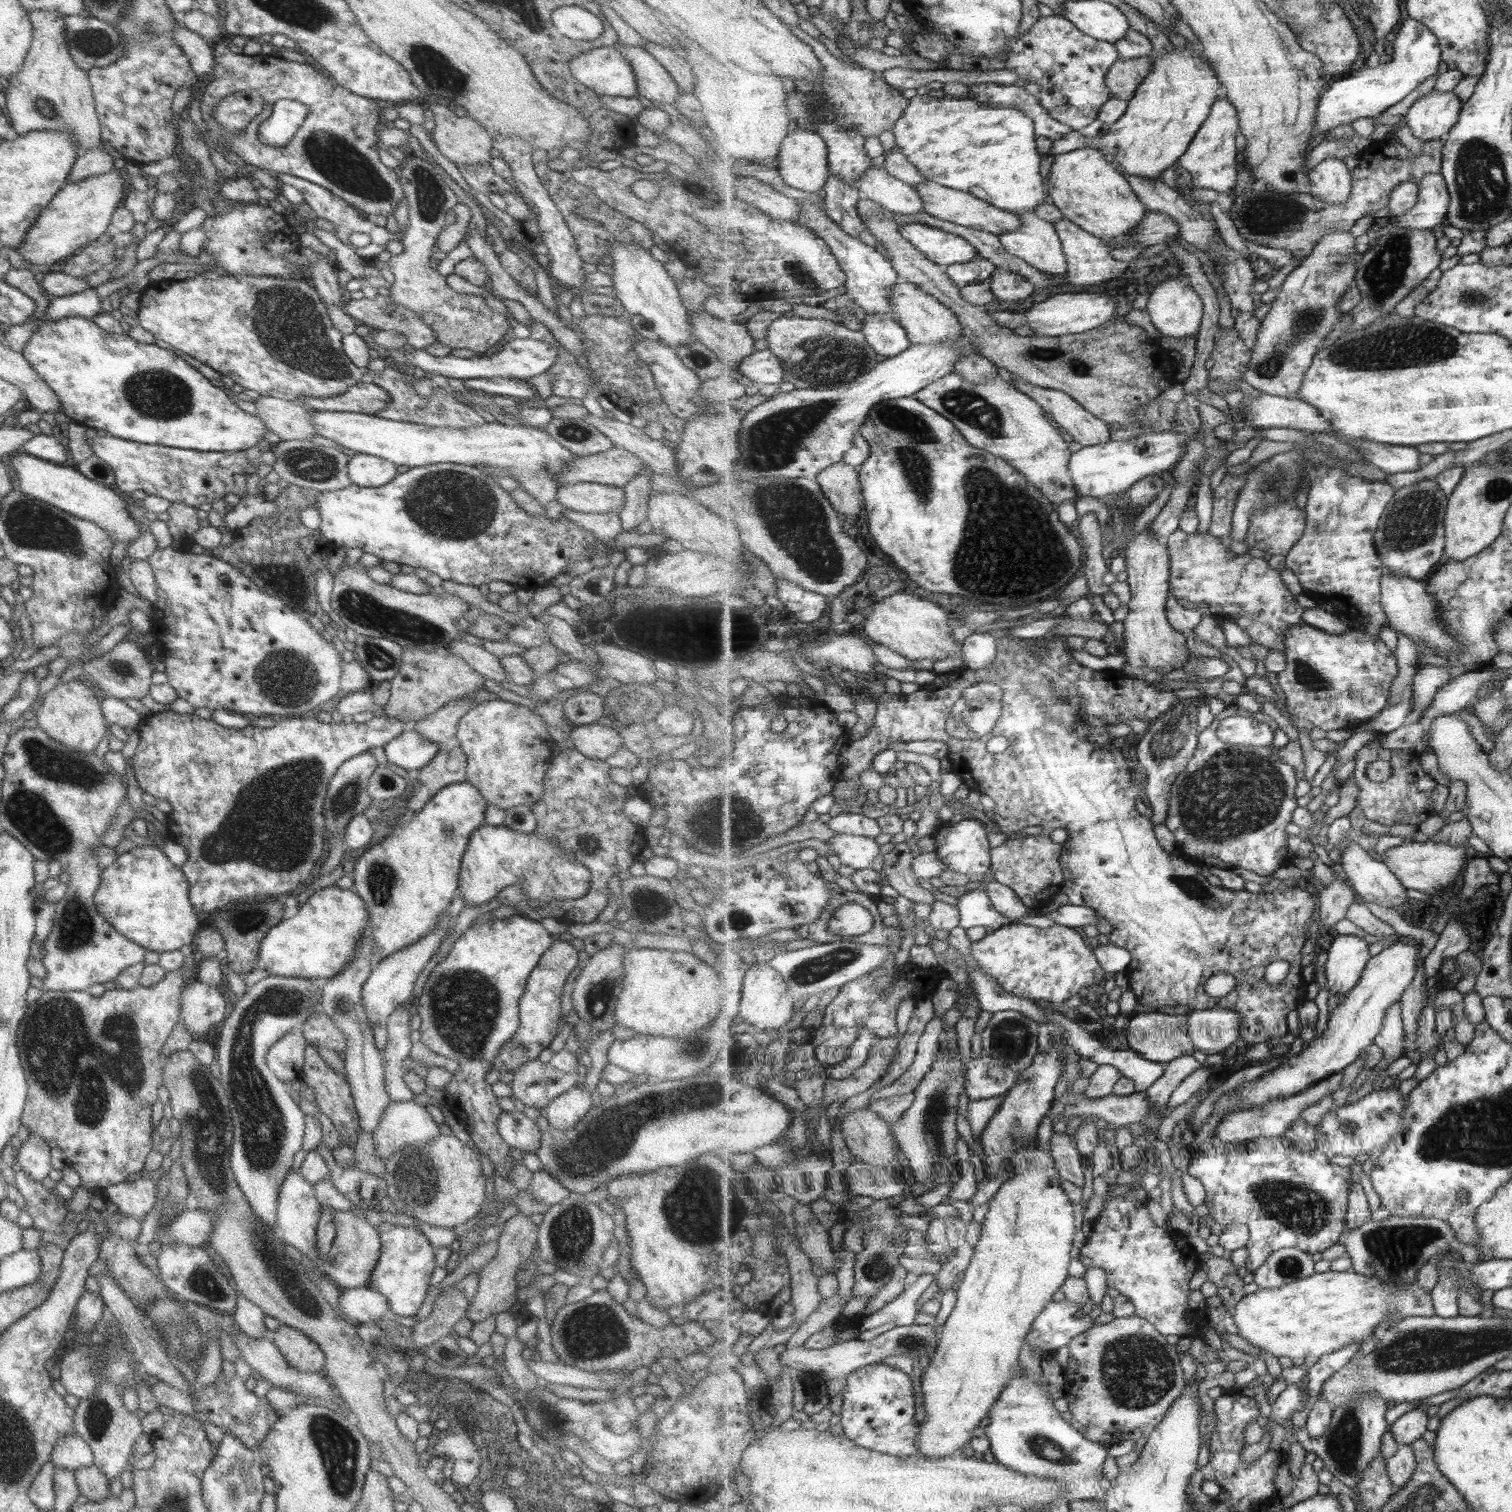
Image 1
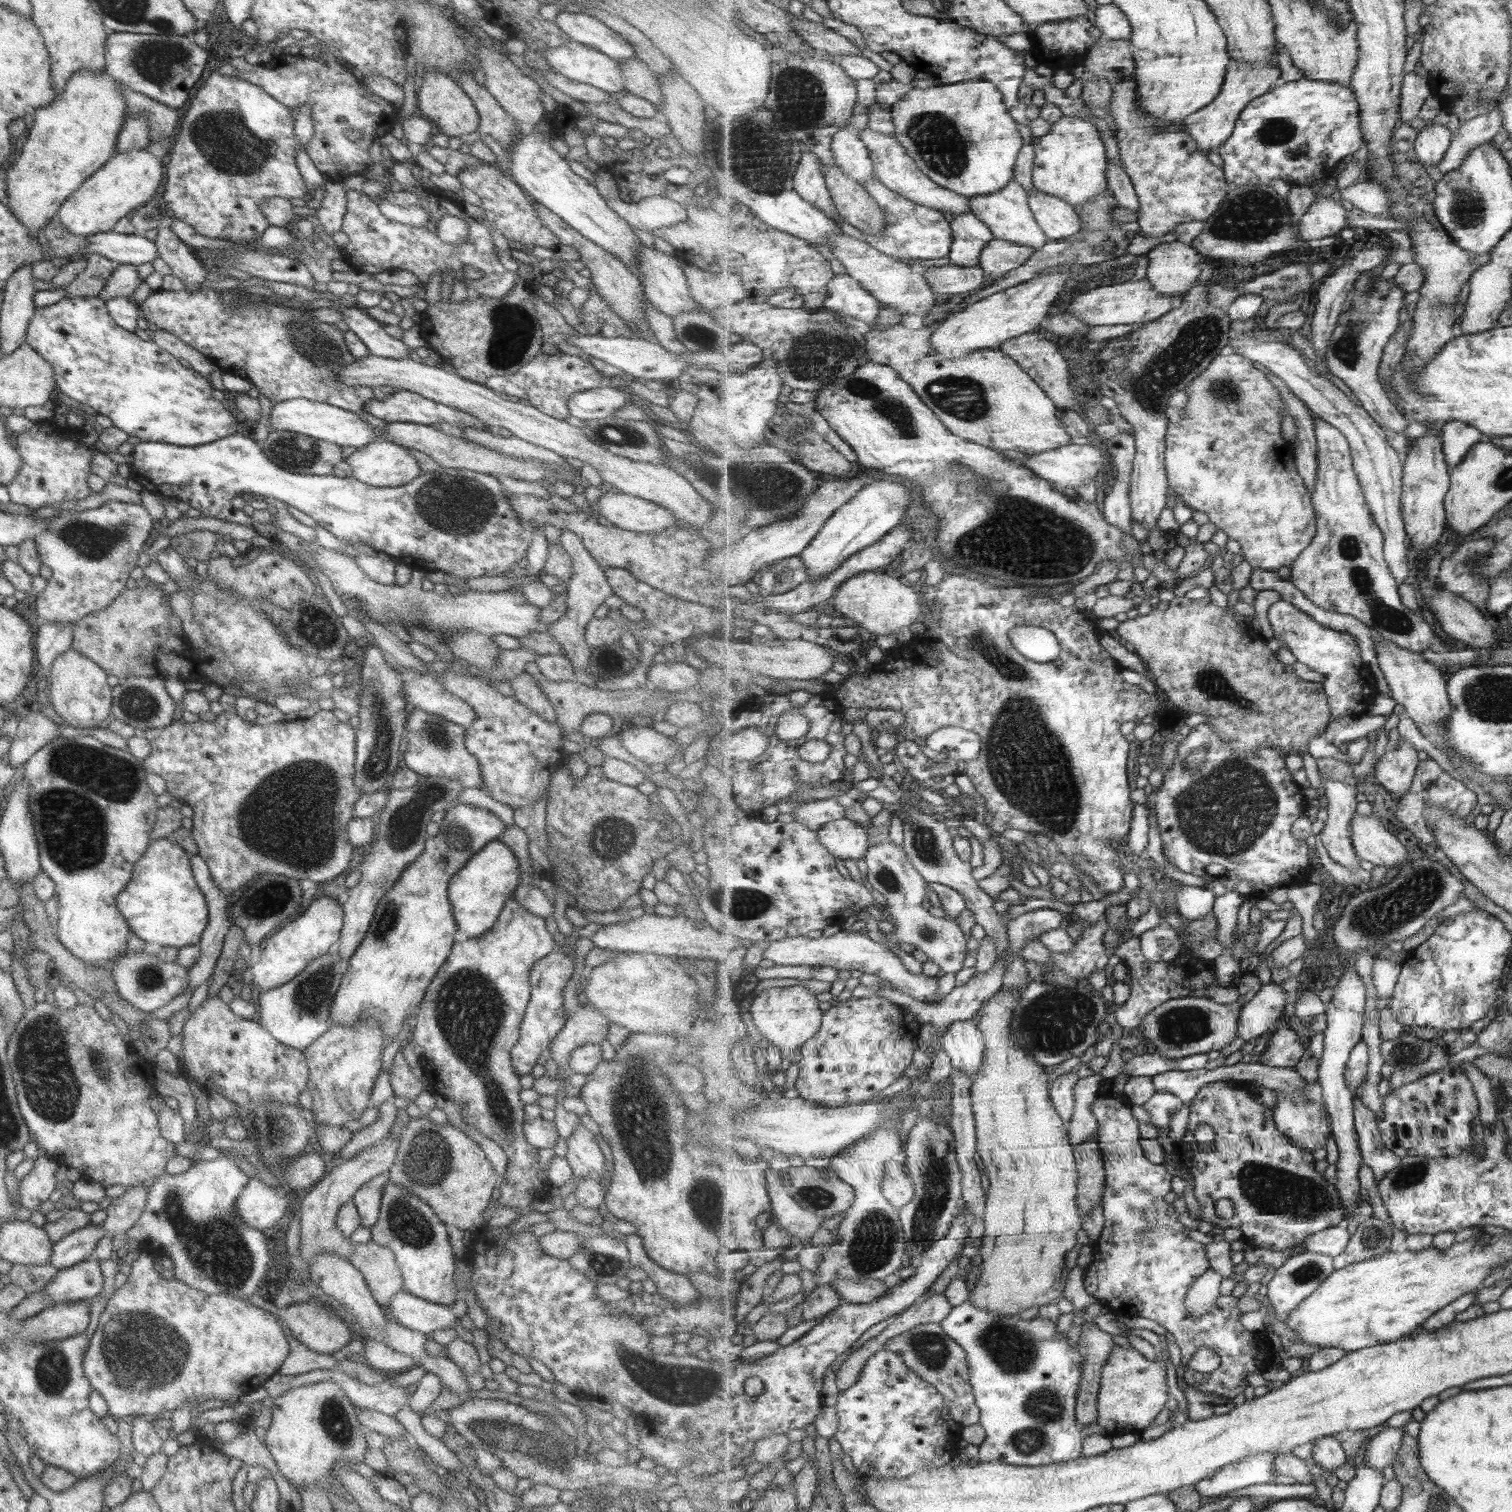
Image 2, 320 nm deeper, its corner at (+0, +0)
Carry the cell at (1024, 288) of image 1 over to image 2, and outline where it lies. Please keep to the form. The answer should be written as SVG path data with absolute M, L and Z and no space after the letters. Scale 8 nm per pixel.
M994 238L982 252L980 268L990 273L996 280L1007 278L1015 268L1021 268L1023 264L1029 262L1035 252L1035 248Z

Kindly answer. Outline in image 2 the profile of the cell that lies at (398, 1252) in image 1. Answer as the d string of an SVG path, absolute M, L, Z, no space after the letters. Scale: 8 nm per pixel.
M387 1182L383 1187L377 1221L366 1232L371 1235L371 1243L392 1252L394 1264L403 1280L403 1292L447 1306L457 1298L456 1285L453 1284L455 1258L446 1228L419 1197L411 1196L406 1188Z

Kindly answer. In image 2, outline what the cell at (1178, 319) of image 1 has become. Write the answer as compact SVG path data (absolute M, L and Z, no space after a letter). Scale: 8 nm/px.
M1179 240L1153 247L1148 253L1146 279L1163 296L1173 296L1180 302L1187 292L1199 283L1201 270L1207 266L1208 259L1192 245Z

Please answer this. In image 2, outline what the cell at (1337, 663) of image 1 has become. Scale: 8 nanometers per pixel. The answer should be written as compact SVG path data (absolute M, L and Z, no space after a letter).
M1281 599L1268 610L1268 618L1279 642L1289 648L1296 660L1324 676L1323 683L1331 705L1331 722L1343 716L1367 715L1369 706L1381 693L1369 665L1363 660L1358 640L1347 632L1327 628L1291 601Z

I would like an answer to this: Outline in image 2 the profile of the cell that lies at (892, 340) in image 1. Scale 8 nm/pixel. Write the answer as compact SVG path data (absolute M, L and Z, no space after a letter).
M848 273L836 275L827 286L826 309L857 323L876 323L883 304Z

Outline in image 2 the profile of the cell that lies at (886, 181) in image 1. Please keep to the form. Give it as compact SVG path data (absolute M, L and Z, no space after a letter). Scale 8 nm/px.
M863 105L855 108L855 118L851 124L846 124L838 129L833 137L832 151L835 165L839 165L850 177L861 184L876 176L874 162L869 149L860 137L859 128L868 126L870 119L863 113Z

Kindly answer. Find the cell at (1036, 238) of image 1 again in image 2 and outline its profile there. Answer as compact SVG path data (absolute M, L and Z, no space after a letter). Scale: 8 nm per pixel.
M1013 180L1002 191L980 197L970 197L970 205L971 210L977 213L990 226L991 231L994 233L994 238L1039 250L1050 239L1038 221L1035 220L1028 198L1028 190L1022 184L1019 184L1019 181Z

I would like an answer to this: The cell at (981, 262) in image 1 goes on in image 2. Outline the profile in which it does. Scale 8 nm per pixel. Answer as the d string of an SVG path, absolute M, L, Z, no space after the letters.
M973 211L954 214L950 223L954 233L950 262L969 268L980 266L982 252L994 240L990 226Z

